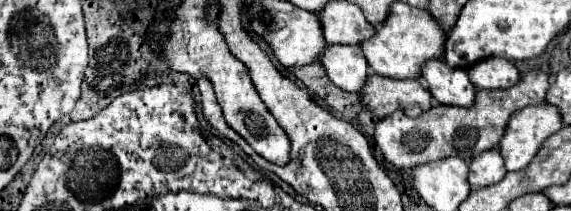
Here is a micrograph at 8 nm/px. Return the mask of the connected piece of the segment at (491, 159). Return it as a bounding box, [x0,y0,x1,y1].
[469,149,507,189]

